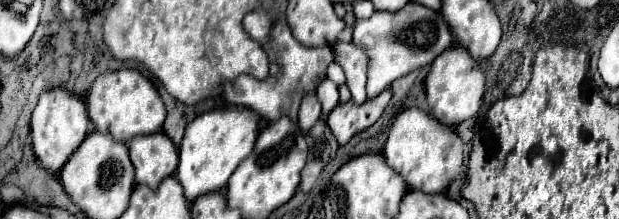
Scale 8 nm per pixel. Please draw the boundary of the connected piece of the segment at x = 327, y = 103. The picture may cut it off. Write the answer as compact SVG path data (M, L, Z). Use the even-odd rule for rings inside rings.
M322 80L318 86L318 100L322 104L322 112L330 112L338 104L338 86L332 80Z

